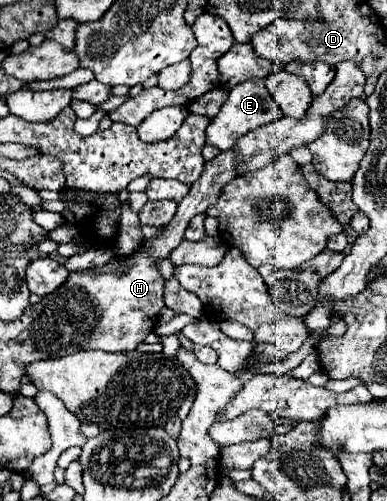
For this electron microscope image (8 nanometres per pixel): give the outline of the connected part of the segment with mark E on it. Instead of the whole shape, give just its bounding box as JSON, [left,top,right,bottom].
[207,79,283,151]

